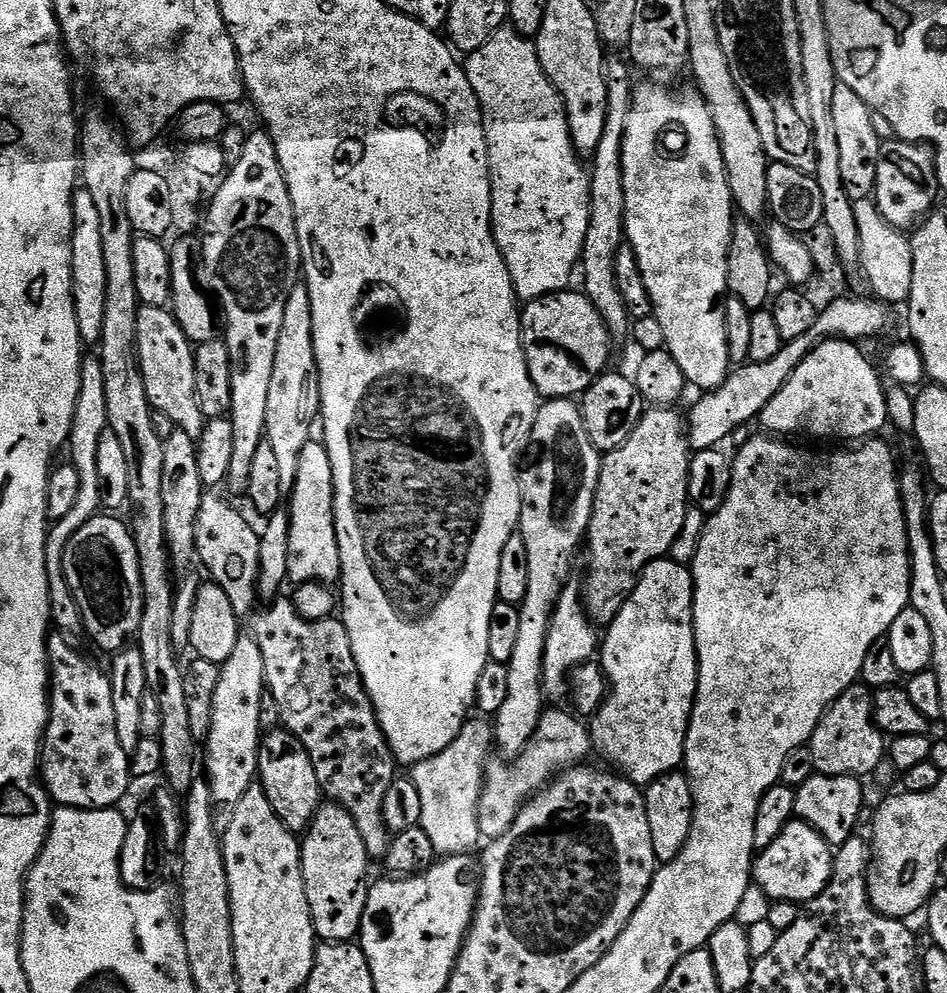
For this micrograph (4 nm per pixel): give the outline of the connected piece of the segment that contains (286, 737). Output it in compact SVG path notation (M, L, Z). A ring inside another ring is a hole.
M275 730L263 733L260 742L258 784L264 789L270 806L274 806L274 814L278 814L278 818L293 834L303 833L320 809L322 789L318 774L310 762L306 746L302 746L302 742L293 732Z

